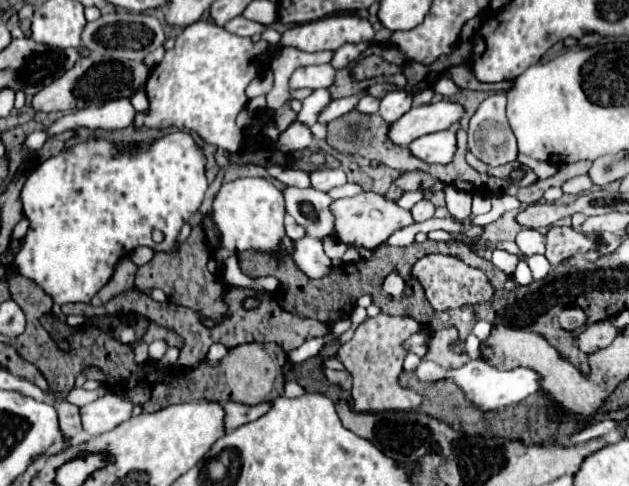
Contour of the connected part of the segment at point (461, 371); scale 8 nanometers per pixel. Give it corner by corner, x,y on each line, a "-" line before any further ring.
470,359
468,363
464,363
458,369
444,369
434,361
422,361
420,367
416,369
416,375
418,375
420,381
426,381
426,383
436,383
436,381
442,381
442,379
452,381
454,385
458,385
464,391
466,399
482,413
502,411
510,405
520,403
522,399
526,399
528,395
532,395
540,389
540,375
536,371
524,369
524,367
518,367
518,369
512,369
512,371
500,371
500,369
488,365
482,359

